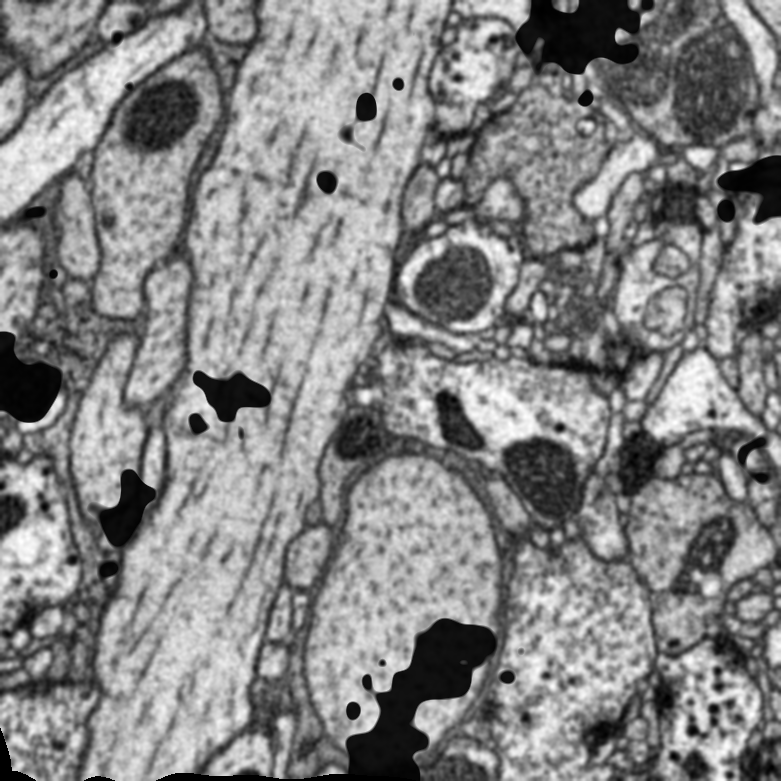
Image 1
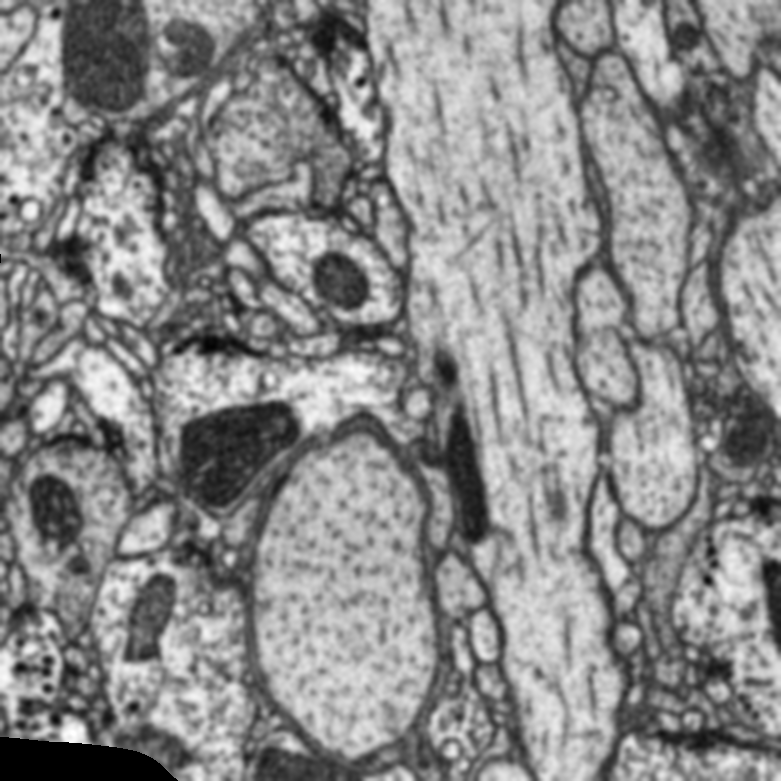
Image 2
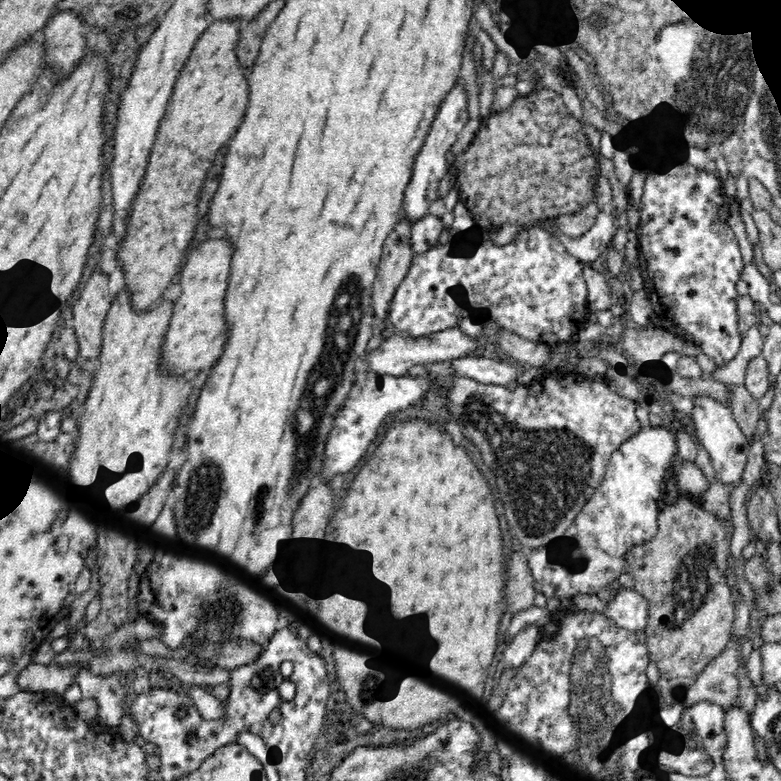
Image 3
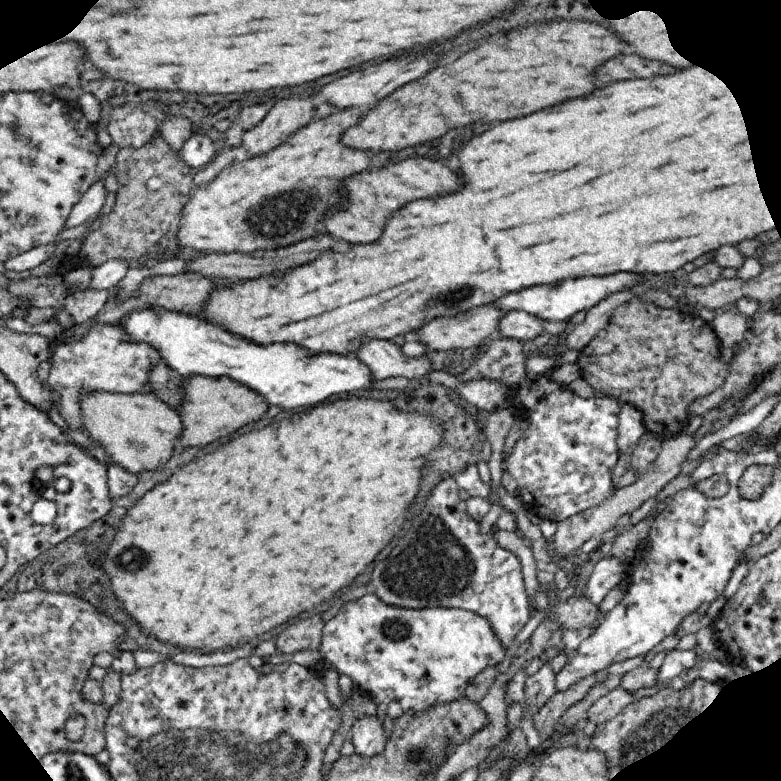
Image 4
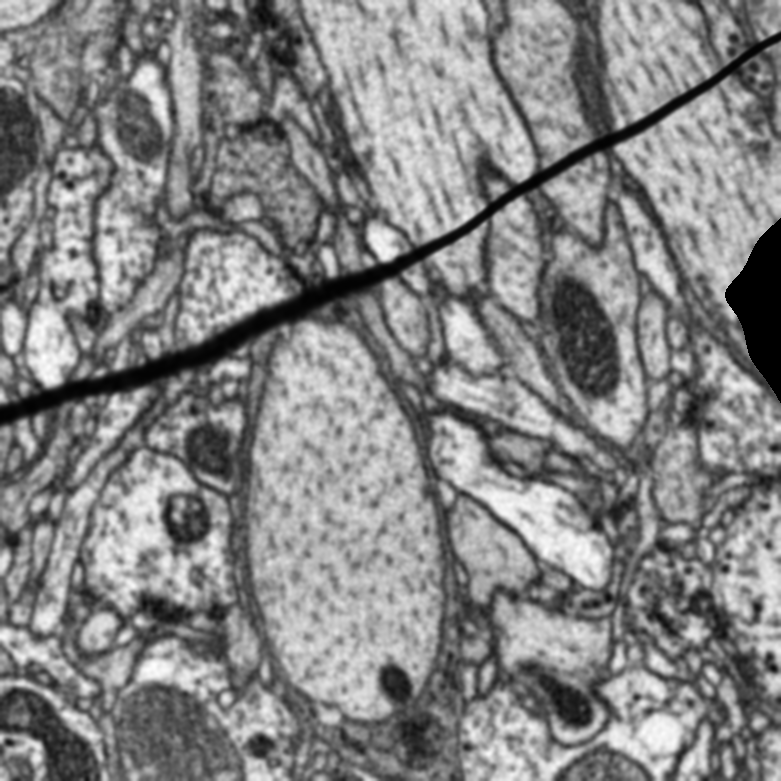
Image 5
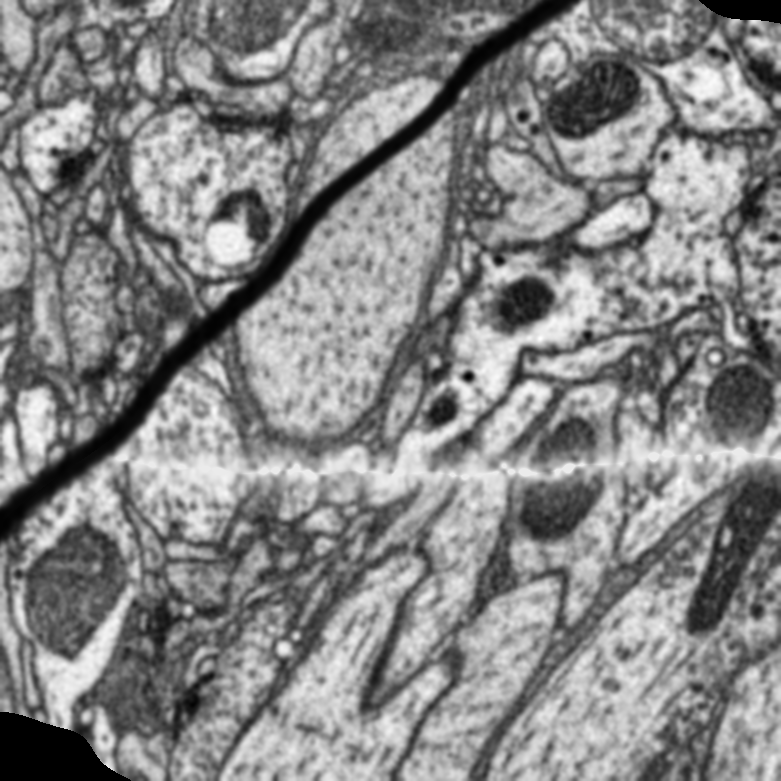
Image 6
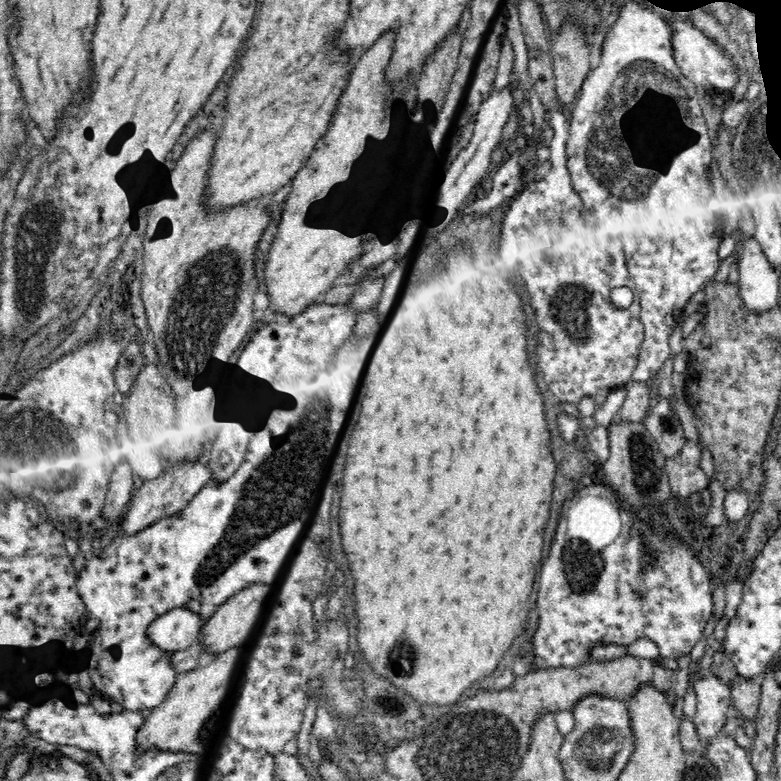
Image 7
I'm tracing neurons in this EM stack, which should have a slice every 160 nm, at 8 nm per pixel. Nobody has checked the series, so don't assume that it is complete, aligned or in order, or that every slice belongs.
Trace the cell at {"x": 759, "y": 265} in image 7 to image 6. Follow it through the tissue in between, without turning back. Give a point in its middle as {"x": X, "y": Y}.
{"x": 37, "y": 413}

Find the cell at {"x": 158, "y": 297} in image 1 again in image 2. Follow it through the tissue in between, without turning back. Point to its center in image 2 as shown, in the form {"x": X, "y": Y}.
{"x": 601, "y": 363}

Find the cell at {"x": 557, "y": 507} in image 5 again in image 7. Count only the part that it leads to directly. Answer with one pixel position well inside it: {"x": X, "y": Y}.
{"x": 173, "y": 632}

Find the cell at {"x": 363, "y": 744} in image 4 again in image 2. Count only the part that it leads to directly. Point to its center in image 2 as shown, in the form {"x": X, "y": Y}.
{"x": 147, "y": 532}

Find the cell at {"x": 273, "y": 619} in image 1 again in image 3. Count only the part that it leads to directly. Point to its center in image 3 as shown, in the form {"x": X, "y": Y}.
{"x": 197, "y": 575}

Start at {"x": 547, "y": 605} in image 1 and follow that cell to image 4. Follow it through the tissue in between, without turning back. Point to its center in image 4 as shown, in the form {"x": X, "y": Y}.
{"x": 203, "y": 757}

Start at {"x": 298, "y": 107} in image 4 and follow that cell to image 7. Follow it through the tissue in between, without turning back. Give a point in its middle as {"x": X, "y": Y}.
{"x": 152, "y": 403}

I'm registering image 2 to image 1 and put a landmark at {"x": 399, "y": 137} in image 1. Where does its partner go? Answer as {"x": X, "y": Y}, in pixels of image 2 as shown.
{"x": 411, "y": 138}

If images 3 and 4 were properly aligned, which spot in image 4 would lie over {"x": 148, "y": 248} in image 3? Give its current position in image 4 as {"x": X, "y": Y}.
{"x": 374, "y": 109}

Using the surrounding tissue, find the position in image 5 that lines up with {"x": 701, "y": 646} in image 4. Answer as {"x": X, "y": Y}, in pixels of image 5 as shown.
{"x": 7, "y": 312}

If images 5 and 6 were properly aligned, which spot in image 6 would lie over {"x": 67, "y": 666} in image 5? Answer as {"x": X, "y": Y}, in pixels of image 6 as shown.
{"x": 139, "y": 64}

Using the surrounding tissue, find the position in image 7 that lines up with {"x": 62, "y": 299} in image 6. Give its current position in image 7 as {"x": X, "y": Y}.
{"x": 742, "y": 427}

